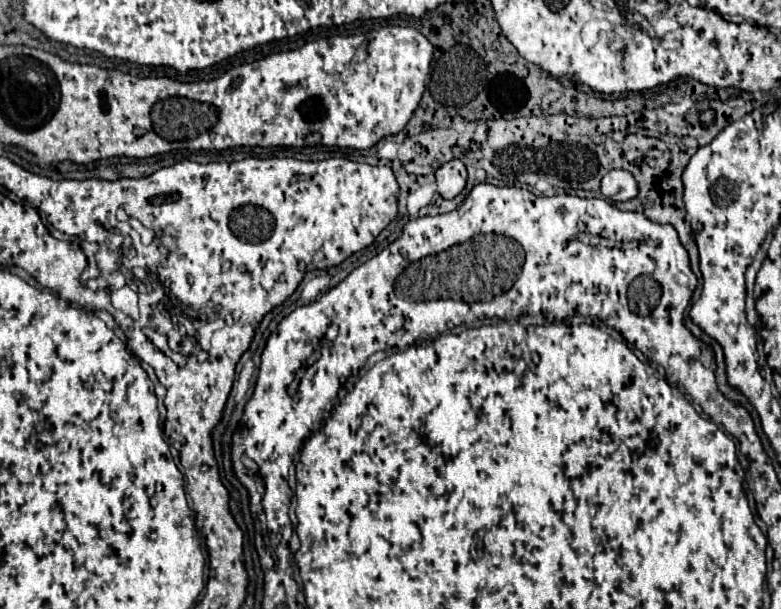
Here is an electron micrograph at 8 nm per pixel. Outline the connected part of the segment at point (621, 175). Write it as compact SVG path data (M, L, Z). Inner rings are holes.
M611 170L605 174L605 178L601 182L601 192L605 198L609 198L613 202L625 202L639 194L639 186L631 172Z

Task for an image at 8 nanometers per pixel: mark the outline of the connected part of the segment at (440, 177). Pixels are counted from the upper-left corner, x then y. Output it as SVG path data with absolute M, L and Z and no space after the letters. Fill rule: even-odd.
M449 160L441 168L437 168L435 178L437 178L439 194L451 200L465 188L465 182L467 182L465 164L461 160Z

